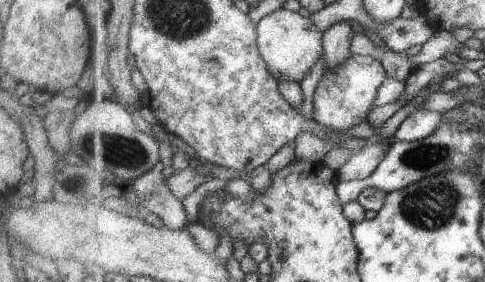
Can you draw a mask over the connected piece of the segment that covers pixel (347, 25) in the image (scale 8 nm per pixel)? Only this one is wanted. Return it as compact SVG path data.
M343 20L324 31L325 70L333 71L333 67L341 67L341 63L353 55L351 43L356 32L352 28L353 22Z

